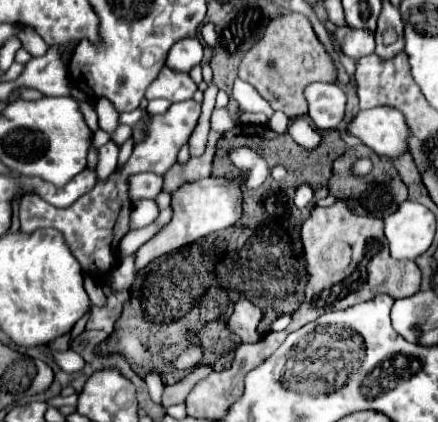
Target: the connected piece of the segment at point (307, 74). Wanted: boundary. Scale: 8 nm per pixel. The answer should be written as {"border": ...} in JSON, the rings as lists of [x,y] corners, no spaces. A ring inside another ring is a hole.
{"border":[[[288,12],[276,20],[270,22],[266,28],[262,40],[246,52],[238,76],[246,82],[250,82],[262,98],[266,98],[274,111],[282,111],[290,120],[299,118],[308,113],[308,104],[304,98],[304,88],[310,82],[334,82],[336,84],[336,66],[318,40],[316,32],[312,30],[312,24],[306,16]],[[298,70],[304,70],[298,74]]]}

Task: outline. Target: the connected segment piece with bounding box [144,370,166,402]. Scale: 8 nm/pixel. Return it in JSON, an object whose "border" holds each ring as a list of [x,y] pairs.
{"border":[[[156,370],[148,372],[146,378],[144,378],[144,382],[146,382],[146,386],[148,386],[150,396],[154,398],[154,402],[160,402],[160,396],[162,396],[162,392],[166,388],[164,382],[162,382],[162,378],[160,378],[160,372],[156,372]]]}

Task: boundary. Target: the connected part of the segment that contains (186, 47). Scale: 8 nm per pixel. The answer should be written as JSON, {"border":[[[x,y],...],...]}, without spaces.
{"border":[[[184,38],[170,48],[166,66],[178,72],[190,72],[200,62],[202,62],[202,44],[196,38]]]}

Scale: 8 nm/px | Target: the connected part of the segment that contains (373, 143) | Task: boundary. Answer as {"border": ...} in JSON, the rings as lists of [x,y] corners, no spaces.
{"border":[[[392,106],[360,110],[348,122],[346,130],[372,148],[378,156],[386,156],[388,160],[410,152],[410,128],[402,112]]]}

